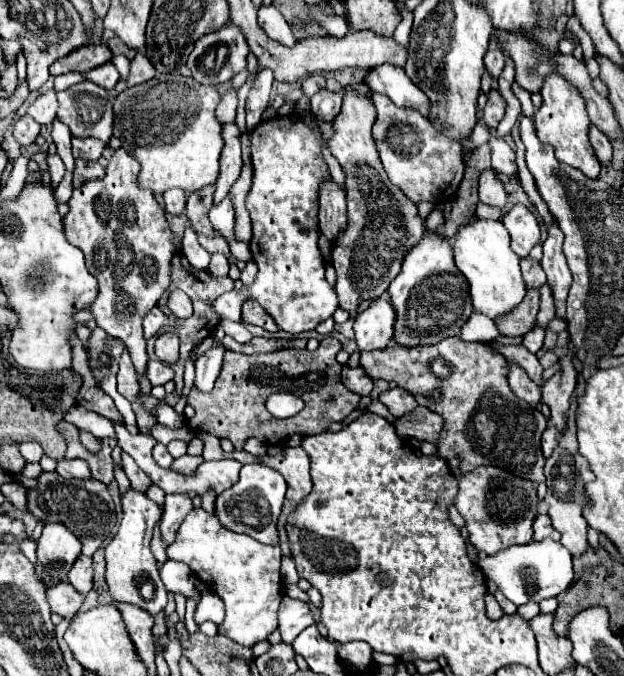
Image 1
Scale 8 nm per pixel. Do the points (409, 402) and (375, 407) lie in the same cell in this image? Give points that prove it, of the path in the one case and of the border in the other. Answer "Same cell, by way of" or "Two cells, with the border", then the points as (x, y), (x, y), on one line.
Two cells, with the border (378, 400), (396, 418)

